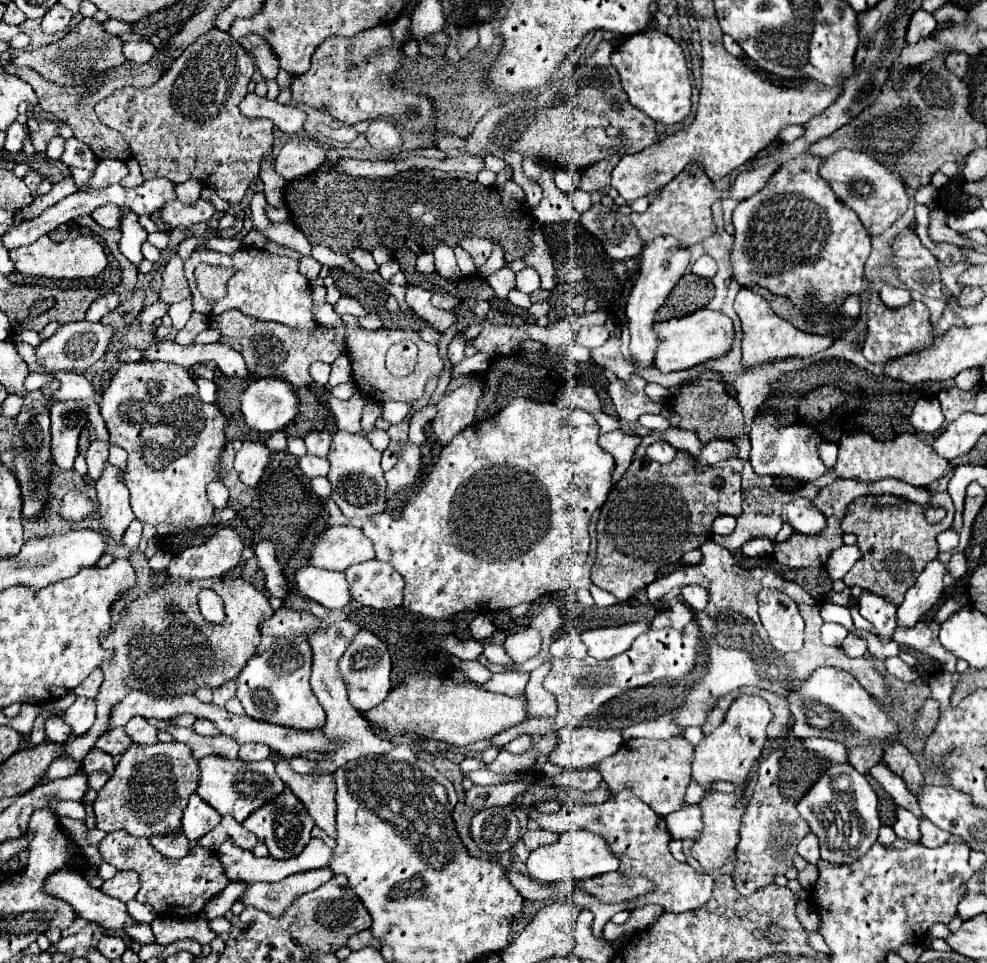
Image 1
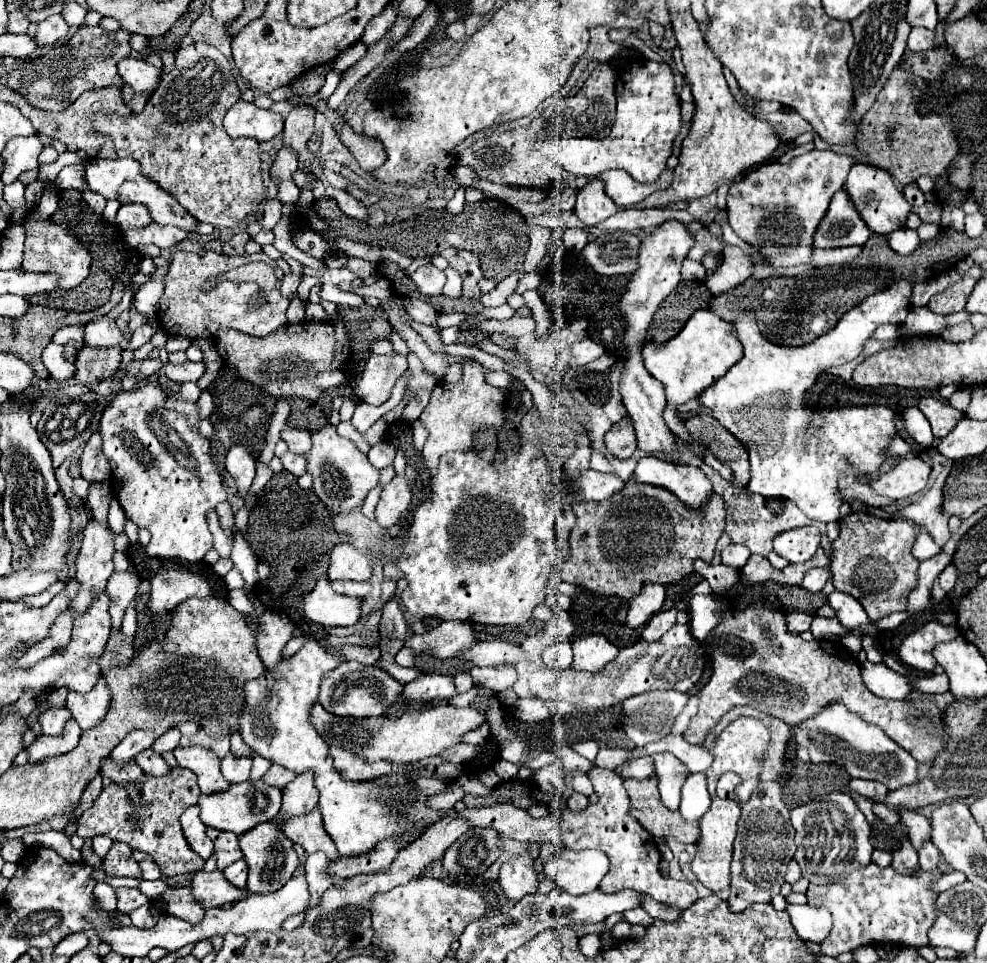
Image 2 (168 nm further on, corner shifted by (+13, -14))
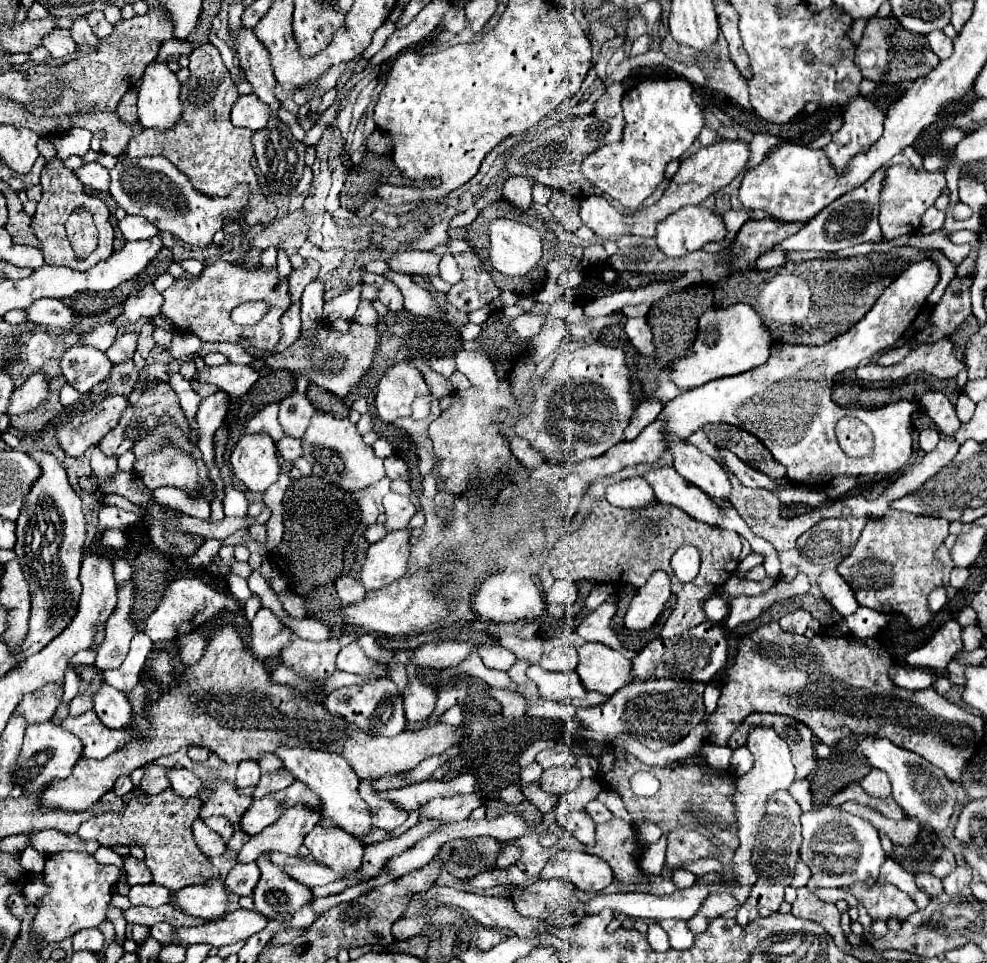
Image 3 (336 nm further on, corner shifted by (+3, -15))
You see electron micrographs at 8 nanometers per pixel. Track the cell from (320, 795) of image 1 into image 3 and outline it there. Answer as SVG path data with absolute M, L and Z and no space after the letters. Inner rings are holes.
M315 827L305 835L305 847L311 851L315 861L331 867L333 871L341 871L343 875L361 867L363 845L341 829Z

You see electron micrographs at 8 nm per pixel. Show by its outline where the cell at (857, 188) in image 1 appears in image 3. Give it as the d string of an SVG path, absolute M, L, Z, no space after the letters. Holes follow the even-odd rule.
M891 165L887 169L885 187L883 187L883 193L881 193L879 225L881 225L883 235L887 239L897 239L901 235L907 235L907 233L919 229L923 213L929 207L933 207L935 199L943 193L945 187L947 187L947 183L945 183L943 169L937 169L937 171L929 173L923 165L921 167L915 167L915 165Z

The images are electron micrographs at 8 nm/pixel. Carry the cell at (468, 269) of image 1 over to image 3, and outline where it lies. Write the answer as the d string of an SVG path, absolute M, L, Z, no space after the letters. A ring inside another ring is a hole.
M445 253L445 255L441 257L441 261L439 261L439 275L441 275L441 279L453 285L453 283L457 283L457 279L461 279L459 273L461 273L461 271L459 271L453 255Z

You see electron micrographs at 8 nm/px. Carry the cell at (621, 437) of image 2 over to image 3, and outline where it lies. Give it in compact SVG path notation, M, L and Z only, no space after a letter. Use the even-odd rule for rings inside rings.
M659 399L643 401L643 403L635 409L635 413L633 413L633 417L631 417L631 423L629 423L629 427L625 429L625 441L635 439L651 421L657 419L657 415L661 413L661 409L663 409L663 403L661 403Z

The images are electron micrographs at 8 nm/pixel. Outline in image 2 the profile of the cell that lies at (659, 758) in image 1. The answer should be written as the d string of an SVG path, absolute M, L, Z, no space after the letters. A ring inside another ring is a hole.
M573 772L573 790L579 792L579 794L585 794L585 796L591 796L595 792L589 776L587 774L579 774L579 772Z

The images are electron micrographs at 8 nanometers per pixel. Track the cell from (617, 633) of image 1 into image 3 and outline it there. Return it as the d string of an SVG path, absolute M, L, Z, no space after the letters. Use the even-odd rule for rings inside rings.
M585 643L577 651L577 673L585 689L599 691L601 695L609 697L633 683L635 675L631 671L631 661L625 659L619 651L601 643Z

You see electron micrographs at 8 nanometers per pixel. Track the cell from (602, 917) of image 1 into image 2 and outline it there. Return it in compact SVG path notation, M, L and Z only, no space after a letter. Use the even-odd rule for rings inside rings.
M637 906L635 910L627 910L627 912L623 912L623 920L627 920L629 924L643 924L643 926L653 924L653 918L651 918L641 906Z

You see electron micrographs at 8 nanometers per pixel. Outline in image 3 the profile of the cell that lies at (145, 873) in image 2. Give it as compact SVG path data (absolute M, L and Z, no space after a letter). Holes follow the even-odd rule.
M127 855L127 857L123 857L123 863L125 863L129 885L141 885L141 883L151 883L153 881L151 871L147 869L145 861L139 861L139 859Z

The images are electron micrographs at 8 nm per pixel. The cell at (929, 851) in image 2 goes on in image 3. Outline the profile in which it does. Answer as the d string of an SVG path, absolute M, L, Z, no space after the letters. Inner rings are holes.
M957 867L945 881L943 881L945 893L949 897L961 897L969 899L971 897L971 871L969 867Z

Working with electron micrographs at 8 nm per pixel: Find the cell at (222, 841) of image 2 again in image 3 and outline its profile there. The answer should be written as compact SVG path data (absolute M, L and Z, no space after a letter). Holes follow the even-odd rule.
M207 817L207 819L203 819L203 821L205 821L207 827L215 829L225 841L231 839L231 835L233 835L233 827L231 827L231 823L229 823L225 817Z

